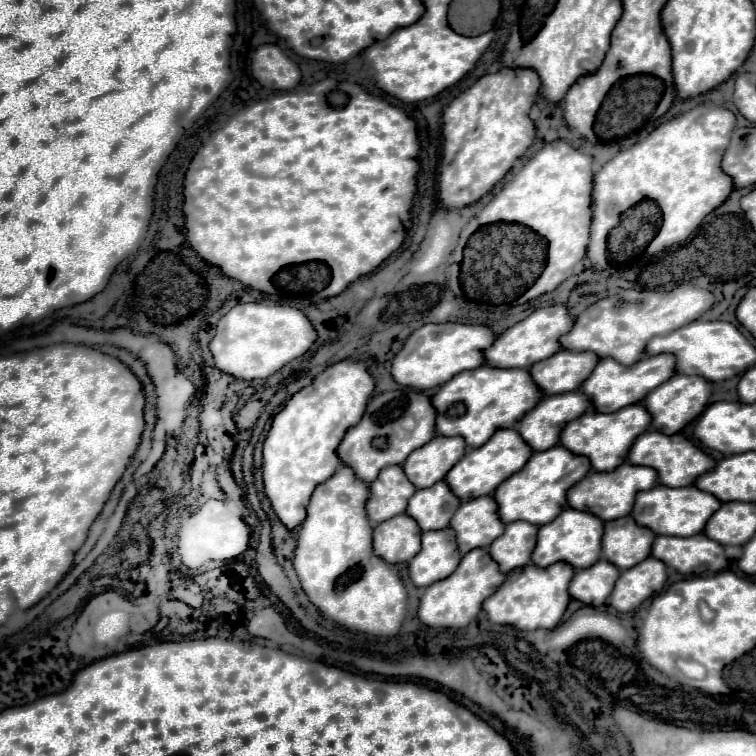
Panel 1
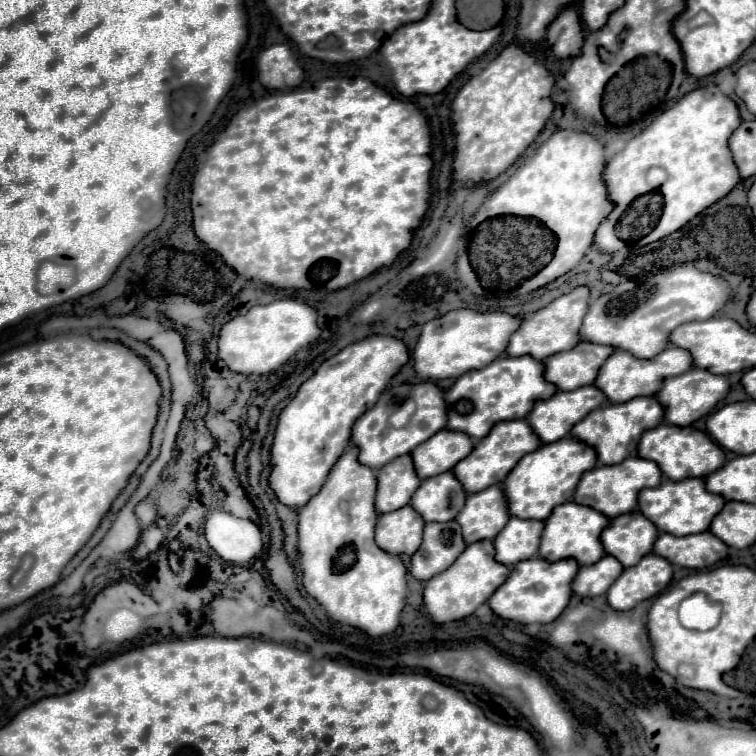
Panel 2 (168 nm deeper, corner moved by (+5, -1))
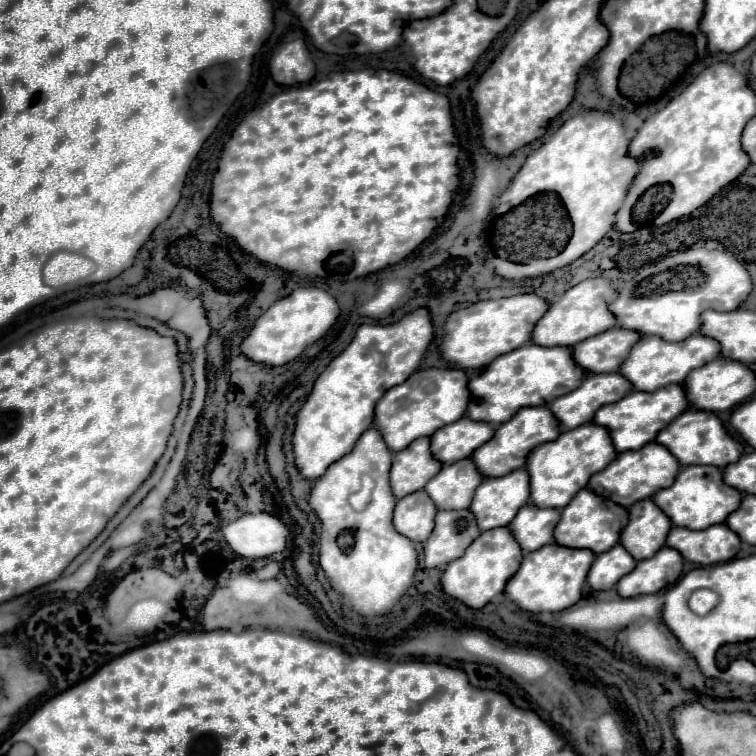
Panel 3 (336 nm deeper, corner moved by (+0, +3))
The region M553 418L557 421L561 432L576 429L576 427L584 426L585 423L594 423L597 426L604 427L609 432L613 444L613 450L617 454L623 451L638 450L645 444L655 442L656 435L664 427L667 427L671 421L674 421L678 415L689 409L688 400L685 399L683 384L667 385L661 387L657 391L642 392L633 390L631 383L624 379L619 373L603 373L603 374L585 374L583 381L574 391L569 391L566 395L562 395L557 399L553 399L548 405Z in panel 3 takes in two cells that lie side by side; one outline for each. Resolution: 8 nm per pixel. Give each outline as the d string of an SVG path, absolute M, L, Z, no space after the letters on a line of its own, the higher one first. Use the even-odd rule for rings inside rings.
M603 373L603 374L585 374L583 381L574 391L569 391L566 395L562 395L557 399L553 399L548 405L553 418L557 421L561 432L576 429L576 427L584 426L585 423L591 423L593 415L603 405L617 403L625 395L633 391L631 383L624 379L619 373Z
M673 384L650 393L633 390L617 403L600 407L593 415L591 423L604 427L609 432L613 450L620 454L623 451L641 449L645 444L655 442L658 432L688 409L683 384Z

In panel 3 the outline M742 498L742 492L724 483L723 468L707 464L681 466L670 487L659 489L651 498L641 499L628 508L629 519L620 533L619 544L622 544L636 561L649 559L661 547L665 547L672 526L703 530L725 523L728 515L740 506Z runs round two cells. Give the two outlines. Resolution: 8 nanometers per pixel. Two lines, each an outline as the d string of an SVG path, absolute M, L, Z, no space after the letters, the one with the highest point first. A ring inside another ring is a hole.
M707 464L681 466L670 487L659 489L651 495L652 501L668 516L675 527L703 530L712 525L725 523L728 515L740 506L743 493L729 487L723 480L723 468Z
M651 498L637 501L628 510L628 523L620 533L619 544L636 561L649 559L665 547L673 524Z

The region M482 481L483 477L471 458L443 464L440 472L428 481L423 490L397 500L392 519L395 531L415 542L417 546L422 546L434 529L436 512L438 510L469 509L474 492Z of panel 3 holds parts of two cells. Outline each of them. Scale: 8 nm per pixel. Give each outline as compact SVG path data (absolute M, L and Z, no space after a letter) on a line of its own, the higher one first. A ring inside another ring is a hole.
M471 458L443 464L440 472L432 477L423 490L439 510L469 509L476 488L482 483L476 464Z
M416 491L397 500L392 524L400 535L422 546L434 529L438 510L426 491Z

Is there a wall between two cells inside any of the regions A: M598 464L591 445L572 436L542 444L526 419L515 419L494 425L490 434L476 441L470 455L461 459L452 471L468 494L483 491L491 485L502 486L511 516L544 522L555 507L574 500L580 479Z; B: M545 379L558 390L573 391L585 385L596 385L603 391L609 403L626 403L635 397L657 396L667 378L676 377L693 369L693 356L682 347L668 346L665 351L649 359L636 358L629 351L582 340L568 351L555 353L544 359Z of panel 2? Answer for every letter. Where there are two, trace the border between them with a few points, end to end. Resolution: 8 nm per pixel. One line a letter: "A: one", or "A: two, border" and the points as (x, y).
A: two, border (542, 444), (534, 450), (527, 452), (514, 465), (504, 478), (501, 483), (502, 485)
B: two, border (615, 350), (598, 369), (594, 383)

